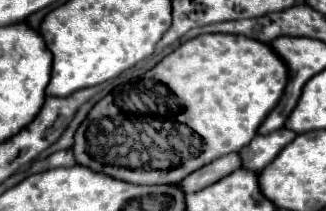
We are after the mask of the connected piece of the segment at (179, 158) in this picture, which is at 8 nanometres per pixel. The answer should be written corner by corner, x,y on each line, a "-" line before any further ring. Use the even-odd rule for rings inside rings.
200,35
182,43
140,79
118,85
104,99
100,99
78,127
72,151
80,165
120,181
138,185
180,183
186,175
208,165
210,161
246,147
246,143
256,137
266,115
278,105
284,87
286,65
268,43
246,39
246,35
-
178,123
198,133
198,137
190,139
180,135

